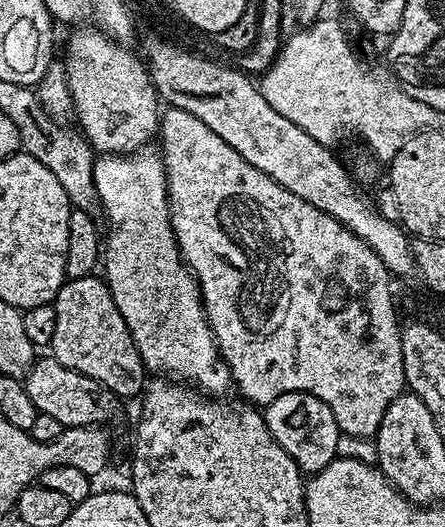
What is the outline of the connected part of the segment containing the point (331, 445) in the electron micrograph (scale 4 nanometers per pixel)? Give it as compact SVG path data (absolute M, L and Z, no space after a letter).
M287 392L267 405L263 414L278 445L294 459L304 474L320 472L338 456L341 434L333 411L320 397L303 392Z

